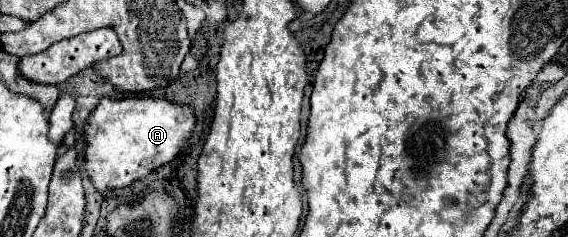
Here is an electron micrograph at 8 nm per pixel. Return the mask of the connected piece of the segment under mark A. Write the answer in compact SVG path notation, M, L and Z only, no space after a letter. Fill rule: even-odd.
M104 97L88 115L84 127L84 167L90 183L104 193L108 189L128 187L136 179L146 177L178 155L180 147L190 139L194 123L196 119L188 105L176 105L152 97Z

